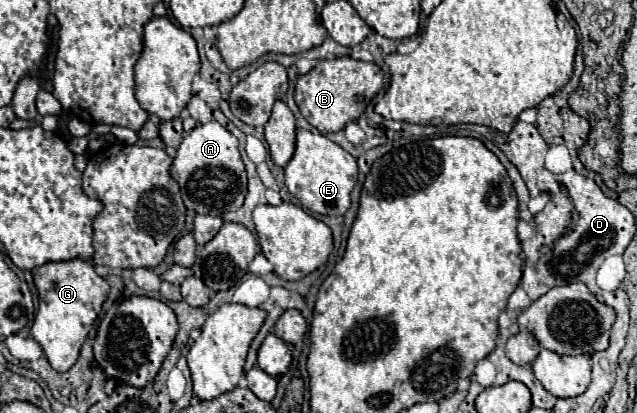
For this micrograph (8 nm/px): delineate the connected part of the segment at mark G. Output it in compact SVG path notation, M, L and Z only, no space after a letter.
M82 258L48 262L34 270L34 284L38 290L38 312L30 328L32 338L40 342L50 366L58 372L70 370L80 354L80 346L86 340L90 326L98 318L102 304L110 292L104 278L94 272L94 264Z

